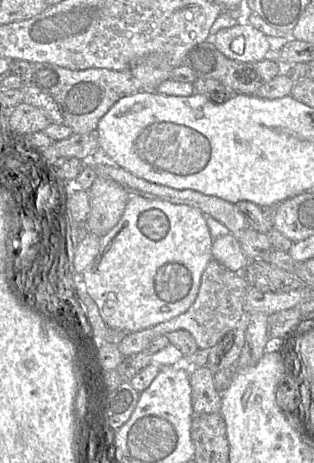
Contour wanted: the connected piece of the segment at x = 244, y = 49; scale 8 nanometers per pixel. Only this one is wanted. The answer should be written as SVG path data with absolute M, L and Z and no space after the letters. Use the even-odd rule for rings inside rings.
M245 20L219 30L213 44L226 57L240 62L258 62L270 56L267 36Z

